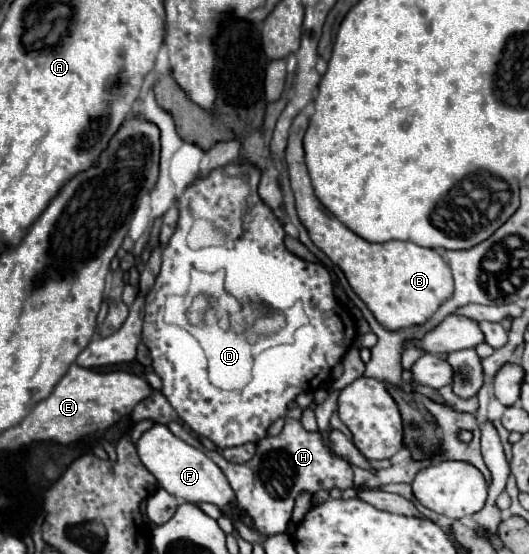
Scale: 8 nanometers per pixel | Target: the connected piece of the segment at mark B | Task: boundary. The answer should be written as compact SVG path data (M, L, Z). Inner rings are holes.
M299 113L293 119L289 131L289 143L285 151L287 171L291 179L291 189L297 201L297 215L305 229L309 231L311 241L345 273L353 291L365 301L371 313L379 323L387 329L403 329L409 325L425 323L439 307L439 303L451 297L451 269L439 255L439 251L415 245L411 241L385 241L385 243L369 243L347 229L337 217L327 213L321 201L313 193L313 185L305 165L303 137L309 127L309 119Z

